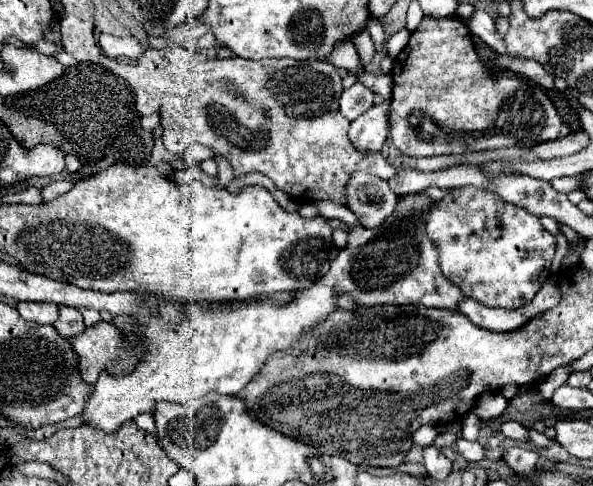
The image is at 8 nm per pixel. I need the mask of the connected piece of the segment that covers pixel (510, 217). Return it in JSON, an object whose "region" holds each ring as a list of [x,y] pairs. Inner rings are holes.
{"region":[[[479,188],[453,190],[447,198],[435,202],[435,208],[427,220],[427,234],[437,244],[439,268],[445,278],[459,286],[465,296],[471,296],[493,308],[519,308],[529,302],[547,280],[547,270],[555,256],[557,244],[557,238],[541,226],[539,218]]]}

